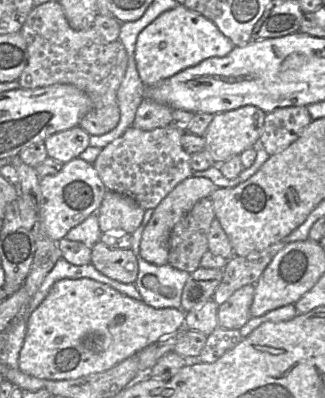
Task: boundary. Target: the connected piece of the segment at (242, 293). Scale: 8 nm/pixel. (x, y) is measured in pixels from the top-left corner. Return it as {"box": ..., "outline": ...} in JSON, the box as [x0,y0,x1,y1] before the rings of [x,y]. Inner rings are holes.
{"box":[217,284,254,330],"outline":[[[253,284],[243,286],[219,305],[217,318],[220,327],[240,330],[252,318],[250,307],[254,297],[254,288]]]}

